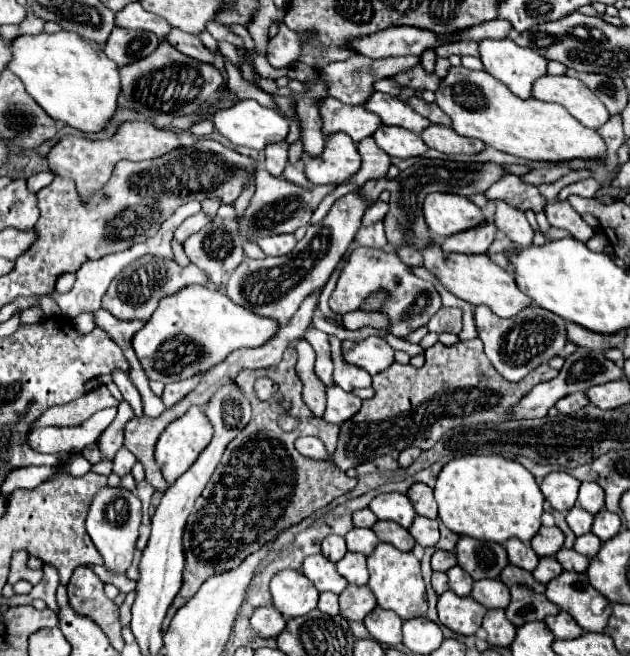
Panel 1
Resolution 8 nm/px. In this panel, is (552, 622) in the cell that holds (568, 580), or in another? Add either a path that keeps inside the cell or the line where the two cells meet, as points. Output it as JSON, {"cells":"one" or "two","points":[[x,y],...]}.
{"cells":"two","points":[[562,610],[569,613],[579,624],[579,627],[583,628],[584,632]]}

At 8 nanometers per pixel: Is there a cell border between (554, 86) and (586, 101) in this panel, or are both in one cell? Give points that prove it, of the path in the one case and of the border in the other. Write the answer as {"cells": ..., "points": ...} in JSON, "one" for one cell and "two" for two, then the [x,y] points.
{"cells":"one","points":[[570,99]]}

